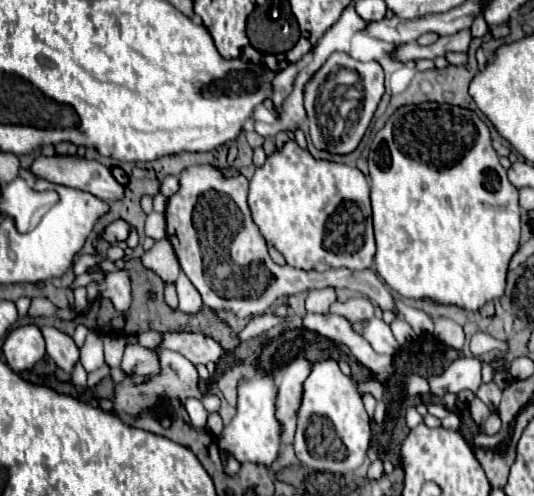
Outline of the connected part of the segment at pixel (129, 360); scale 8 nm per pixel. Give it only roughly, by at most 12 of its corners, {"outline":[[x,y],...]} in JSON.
{"outline":[[127,345],[121,369],[131,375],[159,373],[159,355],[143,345]]}

